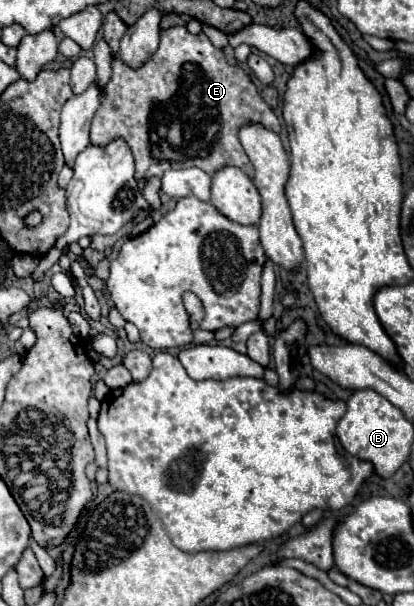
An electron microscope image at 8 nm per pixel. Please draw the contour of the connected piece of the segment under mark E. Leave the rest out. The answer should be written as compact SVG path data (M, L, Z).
M174 26L160 32L160 48L154 56L142 64L142 68L132 70L120 58L114 56L112 80L106 86L106 96L98 112L92 118L90 144L106 146L110 140L122 138L136 162L136 180L148 180L152 176L162 176L166 170L180 170L198 166L208 174L214 174L226 166L240 168L246 176L254 176L254 168L242 150L238 140L238 128L242 124L262 124L272 132L280 132L280 120L270 110L270 106L260 98L250 76L240 66L230 66L224 52L208 40L206 34L190 34L184 26Z

